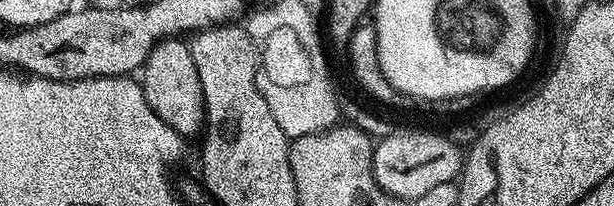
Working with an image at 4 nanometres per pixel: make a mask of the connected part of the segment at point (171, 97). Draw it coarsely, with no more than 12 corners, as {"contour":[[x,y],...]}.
{"contour":[[181,37],[160,39],[139,82],[182,137],[205,125],[199,69]]}

